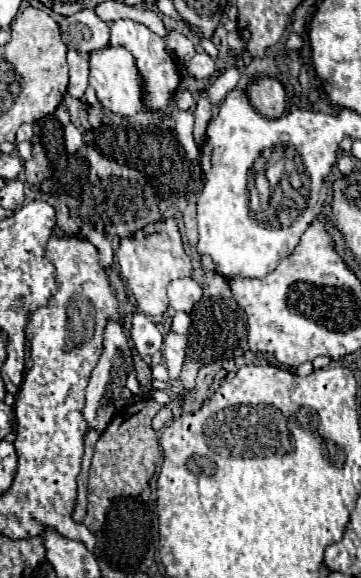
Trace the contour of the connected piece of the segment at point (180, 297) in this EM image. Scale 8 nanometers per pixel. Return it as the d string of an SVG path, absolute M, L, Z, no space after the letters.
M180 278L168 286L170 306L176 312L190 312L192 306L200 300L202 288L194 278Z

